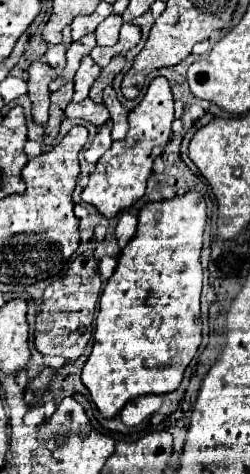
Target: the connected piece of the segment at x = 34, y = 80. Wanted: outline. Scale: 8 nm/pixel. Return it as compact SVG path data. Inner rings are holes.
M34 61L28 69L28 97L32 101L32 117L34 123L44 125L48 121L48 105L50 105L50 81L56 79L56 71L42 61Z

